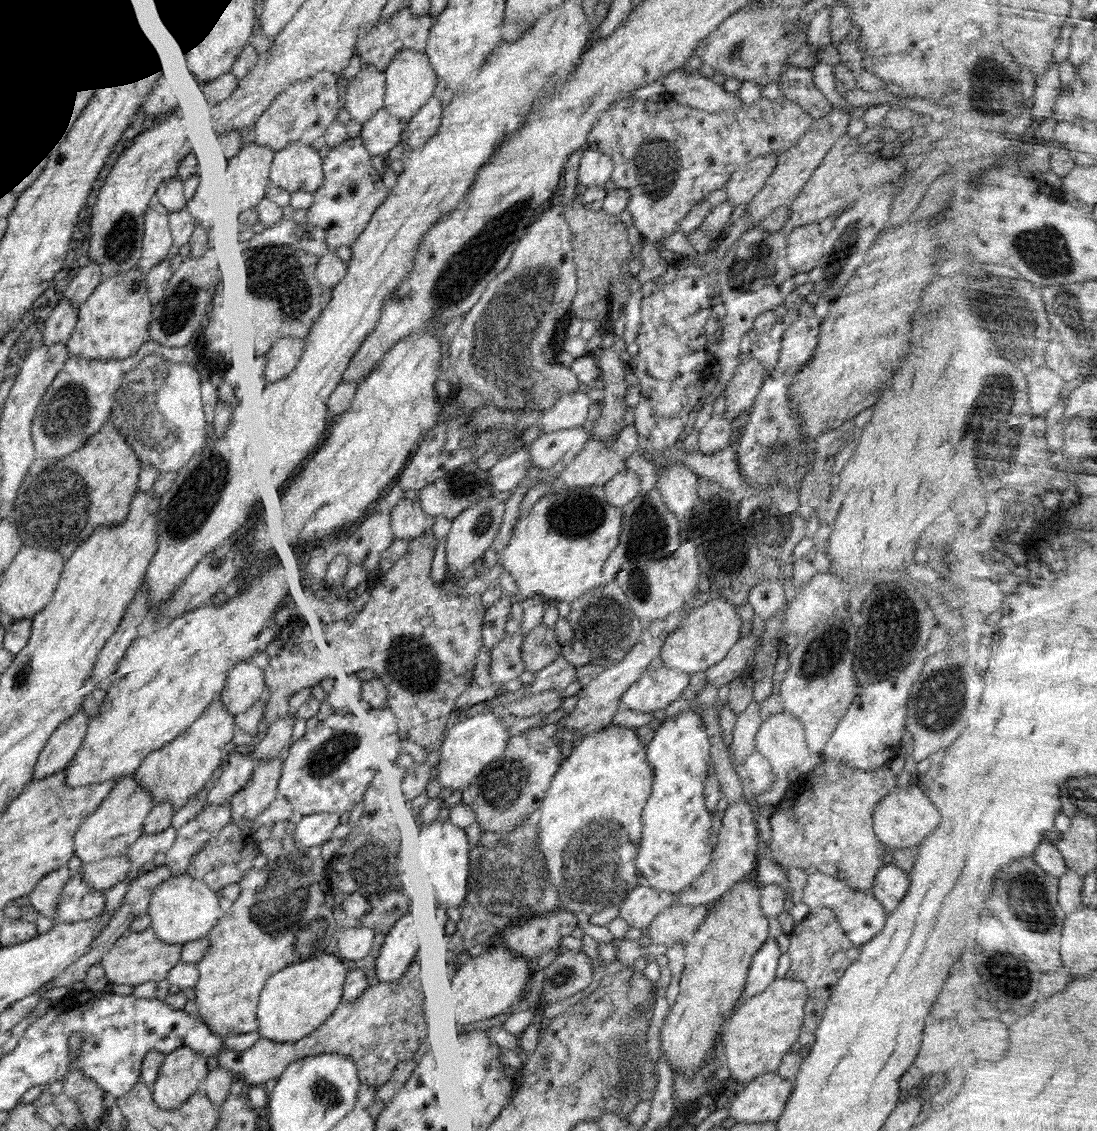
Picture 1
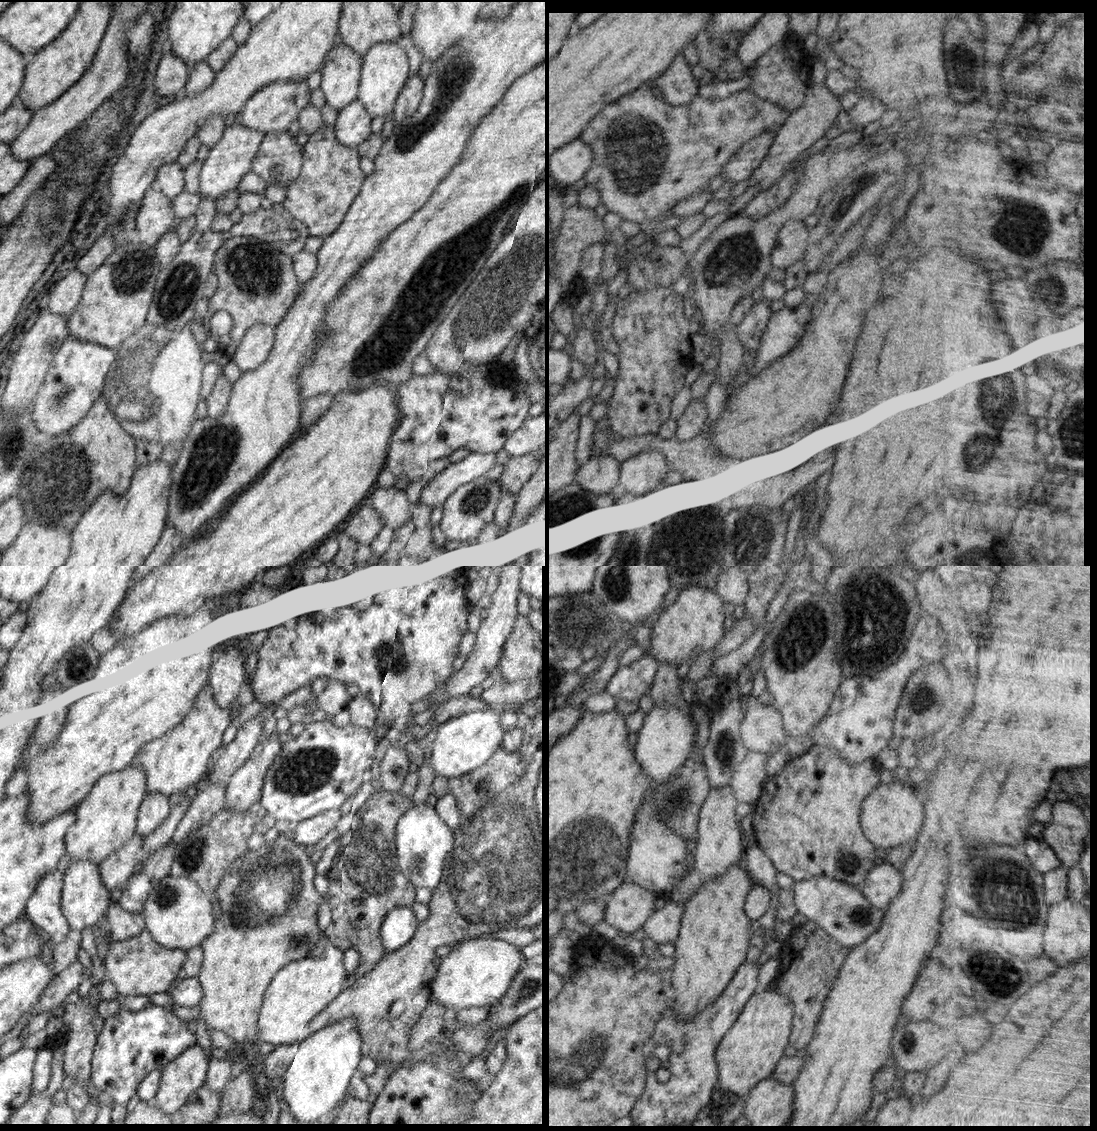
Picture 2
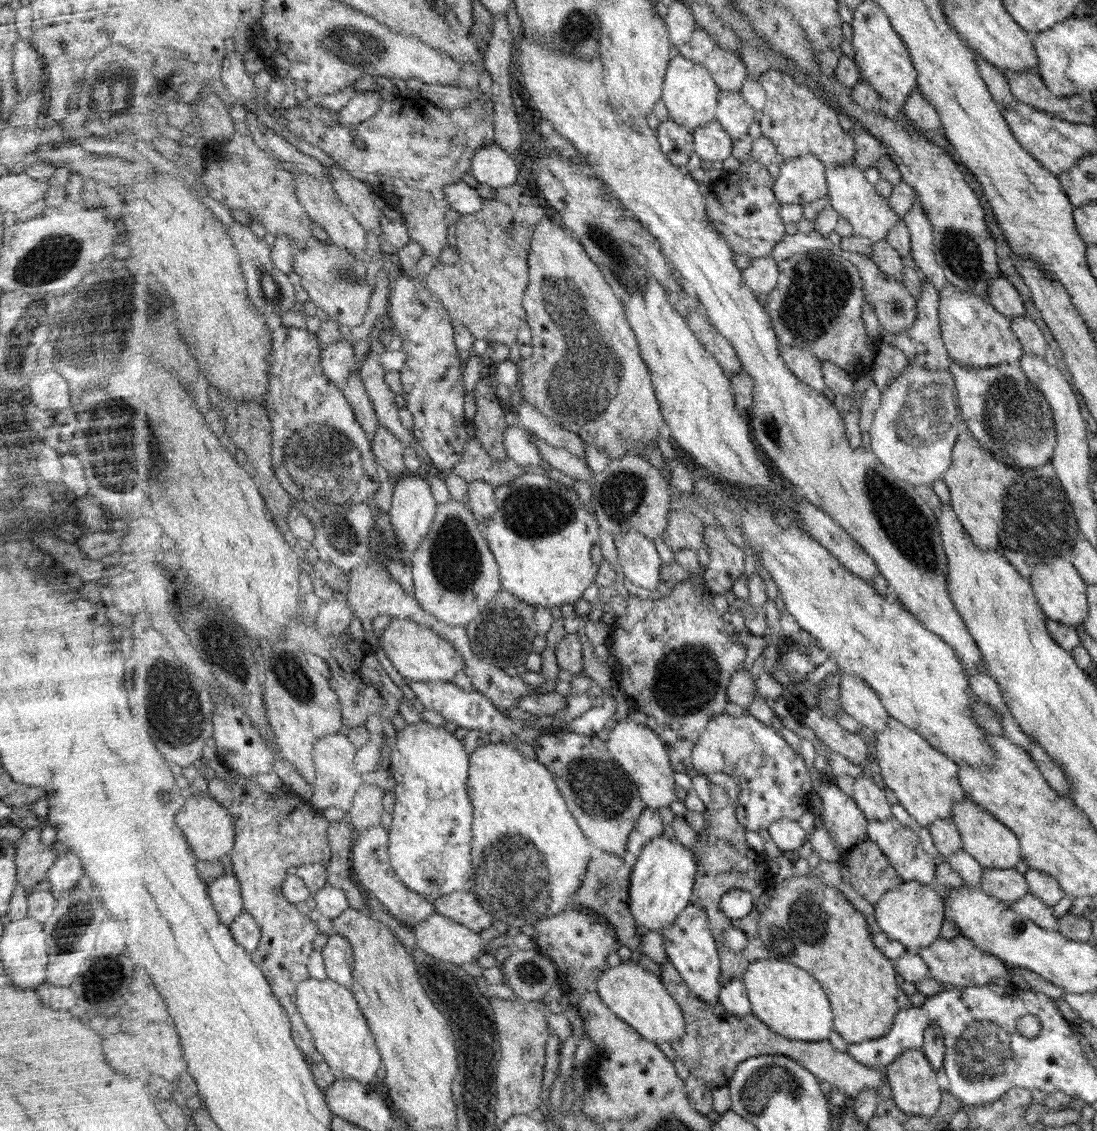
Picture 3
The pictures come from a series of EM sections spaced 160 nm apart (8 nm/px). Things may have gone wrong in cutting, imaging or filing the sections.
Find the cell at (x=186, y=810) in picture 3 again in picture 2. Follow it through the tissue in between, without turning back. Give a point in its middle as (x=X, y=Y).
(x=893, y=813)

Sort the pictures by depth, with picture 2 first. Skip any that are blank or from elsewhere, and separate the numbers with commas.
2, 1, 3

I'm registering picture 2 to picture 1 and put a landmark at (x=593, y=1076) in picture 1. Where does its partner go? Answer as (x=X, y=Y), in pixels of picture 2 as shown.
(x=579, y=1081)

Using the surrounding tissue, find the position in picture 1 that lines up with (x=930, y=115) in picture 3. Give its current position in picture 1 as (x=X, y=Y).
(x=150, y=120)

